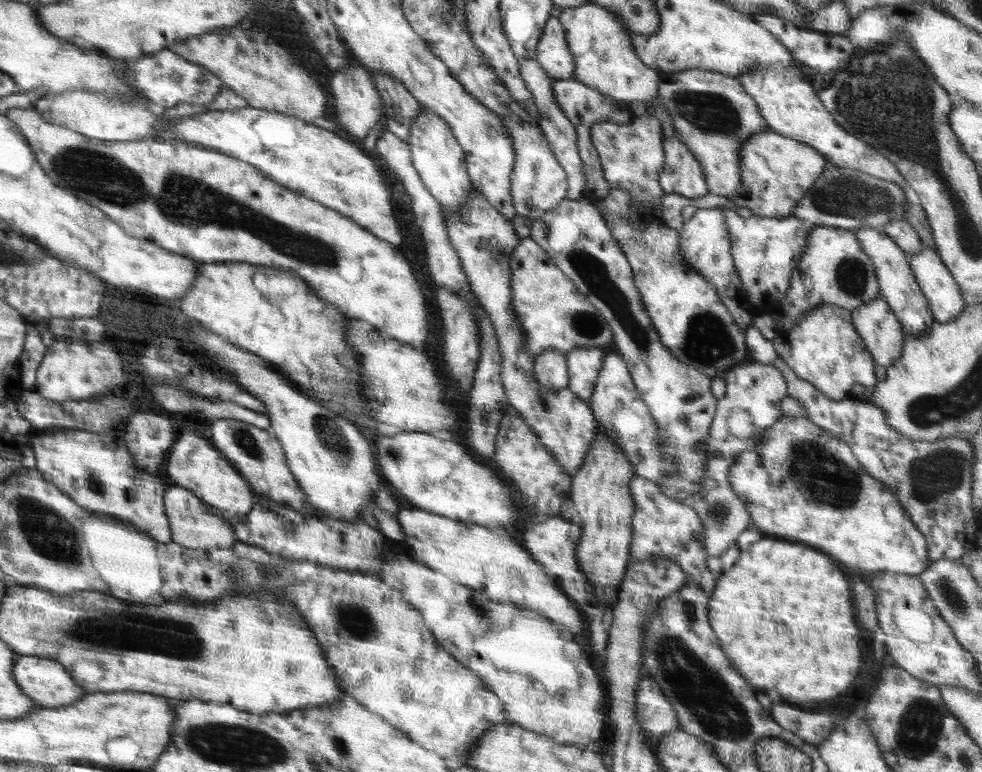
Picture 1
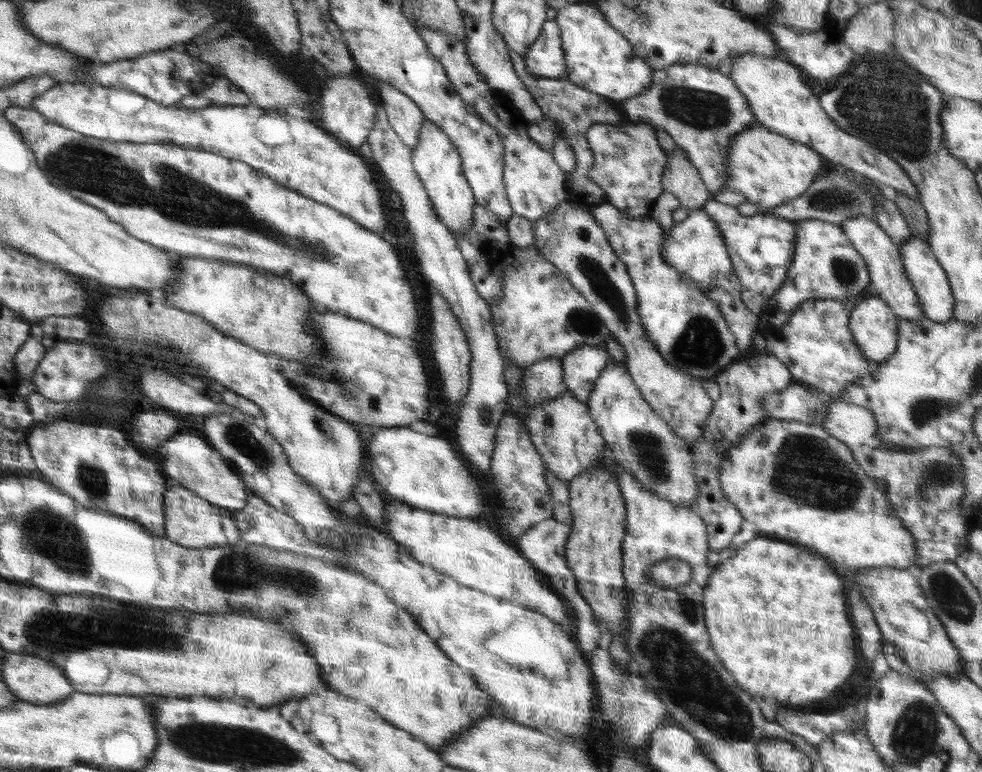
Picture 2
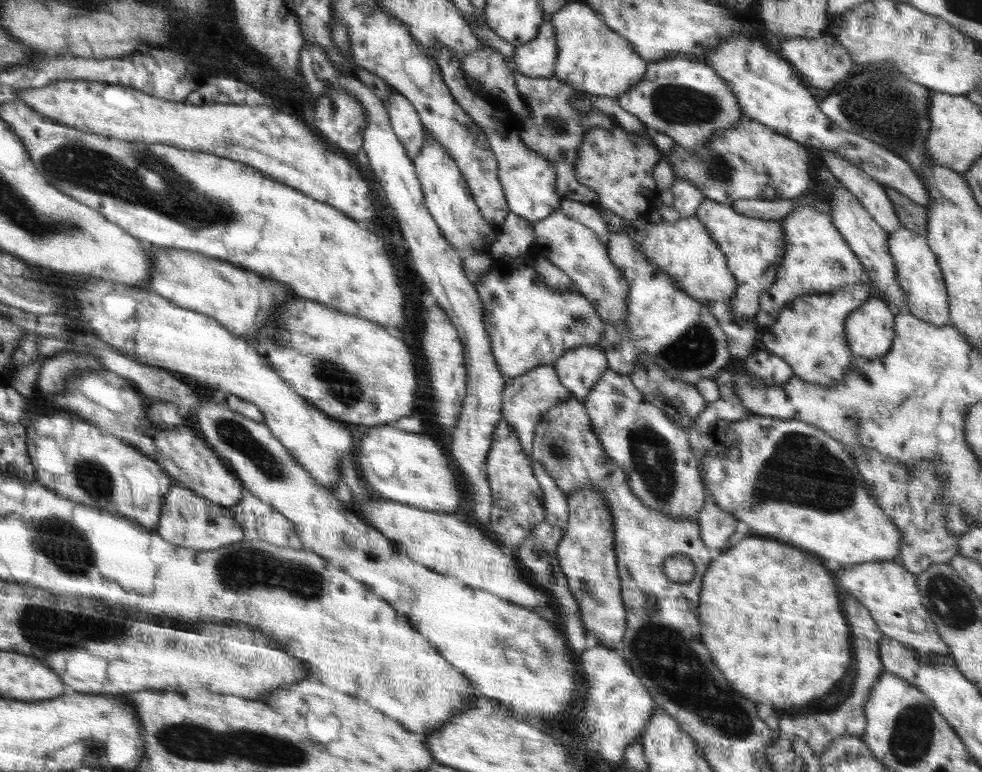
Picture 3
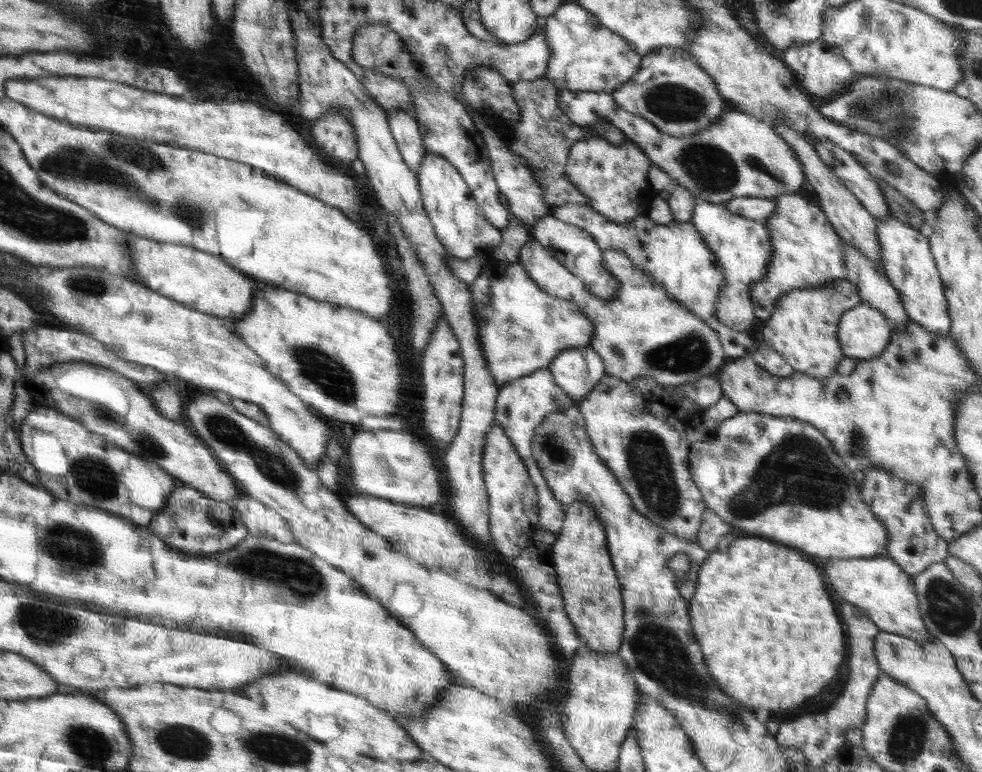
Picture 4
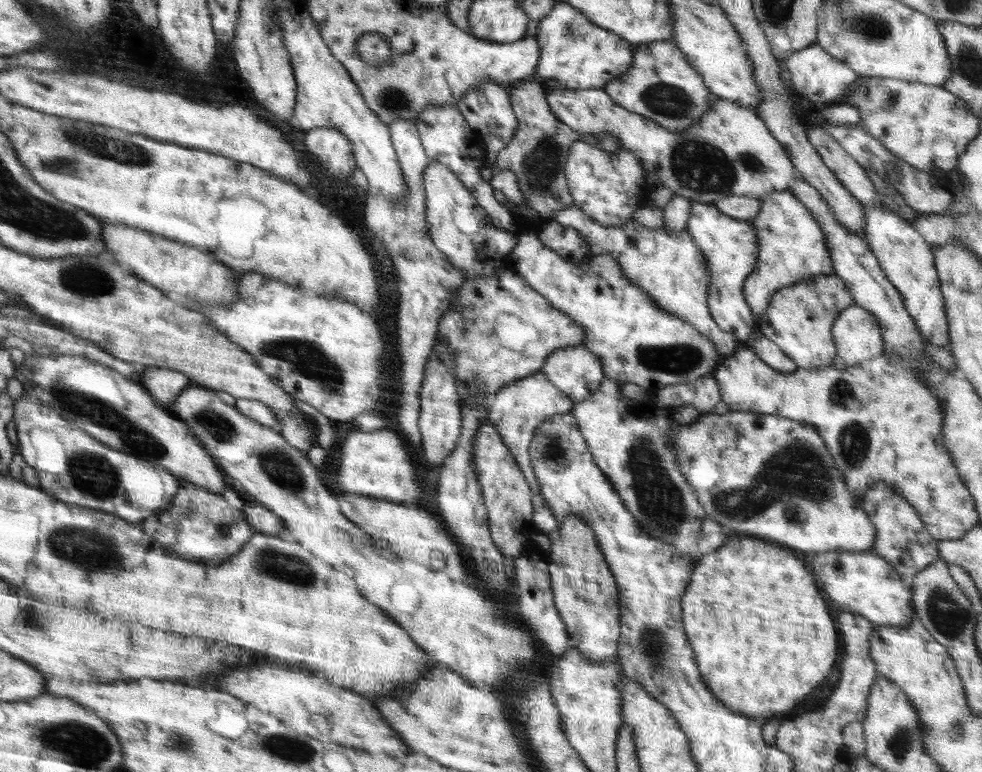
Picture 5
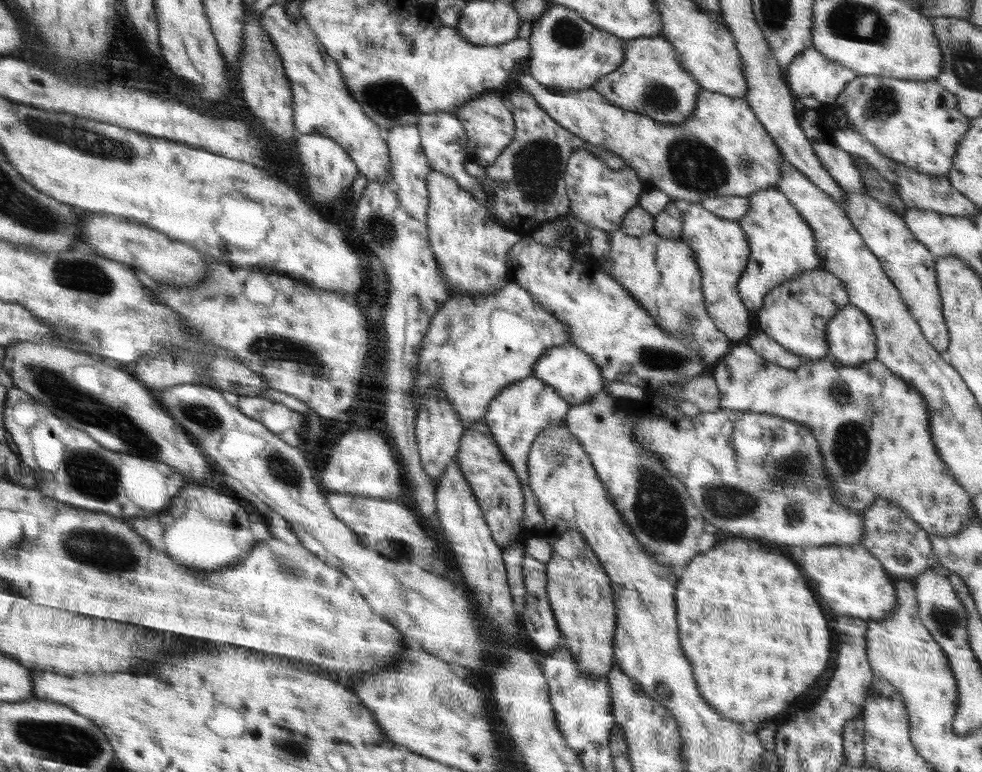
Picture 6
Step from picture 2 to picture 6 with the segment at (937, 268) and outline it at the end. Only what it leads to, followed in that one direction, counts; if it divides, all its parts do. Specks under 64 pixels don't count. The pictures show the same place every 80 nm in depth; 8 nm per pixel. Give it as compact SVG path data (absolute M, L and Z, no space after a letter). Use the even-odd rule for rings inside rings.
M845 191L843 210L852 226L860 233L864 244L873 252L892 284L900 291L903 303L917 320L925 339L945 355L949 345L949 330L943 317L941 294L937 285L936 256L916 240L905 226L902 216L892 212L871 196Z

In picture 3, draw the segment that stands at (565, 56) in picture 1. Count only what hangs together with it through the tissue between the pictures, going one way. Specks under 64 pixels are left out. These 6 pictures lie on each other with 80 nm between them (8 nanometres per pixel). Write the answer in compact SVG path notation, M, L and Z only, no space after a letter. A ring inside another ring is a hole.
M544 22L539 33L531 42L518 46L514 58L507 65L520 74L530 78L552 77L558 59L555 30L551 22Z

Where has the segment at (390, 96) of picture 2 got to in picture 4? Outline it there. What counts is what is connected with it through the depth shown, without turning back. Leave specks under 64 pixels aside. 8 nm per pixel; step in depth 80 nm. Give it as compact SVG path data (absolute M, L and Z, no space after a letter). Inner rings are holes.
M396 110L396 113L388 115L387 120L404 162L417 175L426 155L422 140L423 130L419 127L418 120L414 115L404 113L404 110Z

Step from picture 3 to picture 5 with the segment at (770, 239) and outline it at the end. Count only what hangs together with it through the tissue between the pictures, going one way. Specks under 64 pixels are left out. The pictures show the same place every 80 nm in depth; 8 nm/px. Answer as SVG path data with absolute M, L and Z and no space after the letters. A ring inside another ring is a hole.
M694 202L686 229L706 259L711 278L707 305L712 318L722 330L746 341L754 332L754 315L744 298L743 282L759 261L759 241L754 226L750 221L722 214L712 203Z

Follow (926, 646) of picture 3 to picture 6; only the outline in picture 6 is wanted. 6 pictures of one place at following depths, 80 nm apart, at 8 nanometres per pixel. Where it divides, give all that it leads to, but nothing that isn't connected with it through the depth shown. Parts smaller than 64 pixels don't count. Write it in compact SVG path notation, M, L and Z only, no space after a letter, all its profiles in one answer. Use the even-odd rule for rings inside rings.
M860 543L803 547L796 551L795 561L808 584L814 586L816 598L831 619L848 615L864 620L880 620L895 609L898 602L893 583L895 578Z

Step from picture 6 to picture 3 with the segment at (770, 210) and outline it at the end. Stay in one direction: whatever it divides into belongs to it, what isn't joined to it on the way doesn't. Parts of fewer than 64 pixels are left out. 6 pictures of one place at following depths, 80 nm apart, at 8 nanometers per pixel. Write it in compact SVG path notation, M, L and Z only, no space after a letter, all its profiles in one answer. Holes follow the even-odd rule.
M800 205L794 213L779 220L783 226L783 238L785 244L784 258L778 266L778 274L775 281L762 293L759 294L759 309L754 316L754 321L762 328L770 326L777 321L777 314L787 305L803 294L828 294L841 289L846 285L855 285L862 282L865 269L853 254L846 239L838 232L831 218L810 205Z

